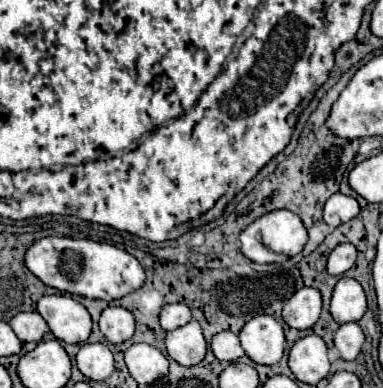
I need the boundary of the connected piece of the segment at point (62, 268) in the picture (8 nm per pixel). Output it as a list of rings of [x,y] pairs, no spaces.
[[[46,236],[42,240],[36,240],[26,252],[26,268],[46,286],[52,286],[60,292],[84,298],[100,298],[106,302],[122,298],[144,284],[144,268],[132,254],[87,238]]]

